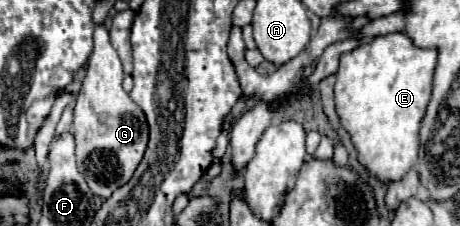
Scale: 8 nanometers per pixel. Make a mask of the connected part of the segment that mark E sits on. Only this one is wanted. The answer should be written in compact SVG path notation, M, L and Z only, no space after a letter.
M389 33L385 37L375 37L369 45L361 45L353 53L341 57L335 83L335 107L341 125L351 137L351 143L357 149L357 159L365 171L379 179L381 183L391 183L403 179L407 171L417 165L419 149L419 125L425 115L425 105L429 103L433 73L437 65L435 49L419 49L405 33Z

